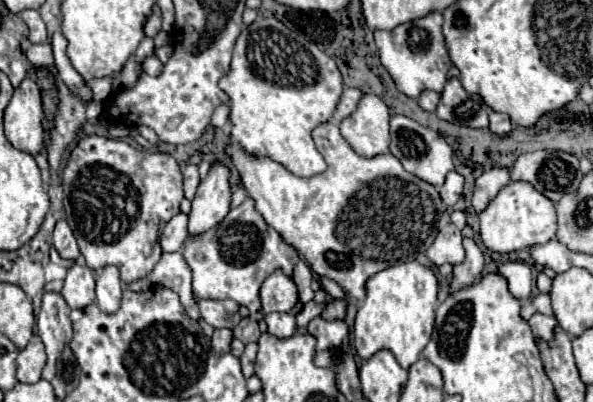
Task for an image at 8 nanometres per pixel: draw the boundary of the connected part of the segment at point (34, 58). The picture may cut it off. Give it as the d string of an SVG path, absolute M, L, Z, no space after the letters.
M49 43L32 44L26 51L26 56L35 68L46 67L56 75L52 48Z

